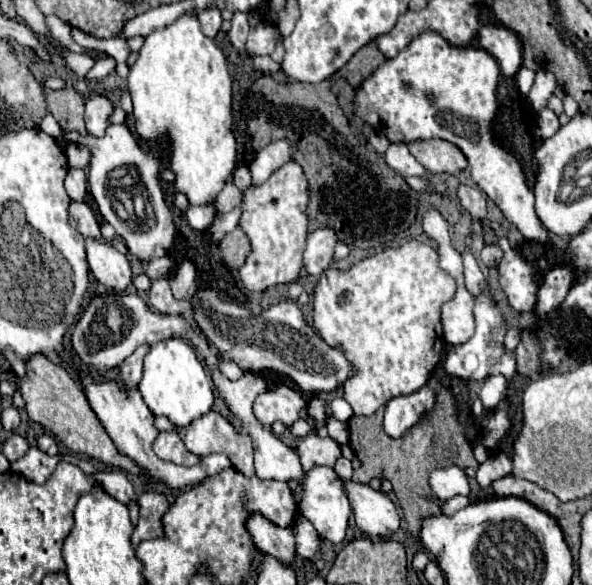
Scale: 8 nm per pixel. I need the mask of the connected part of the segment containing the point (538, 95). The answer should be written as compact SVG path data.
M538 70L534 86L528 94L528 102L534 110L542 110L546 106L546 100L552 96L552 90L556 88L556 78L548 70Z

